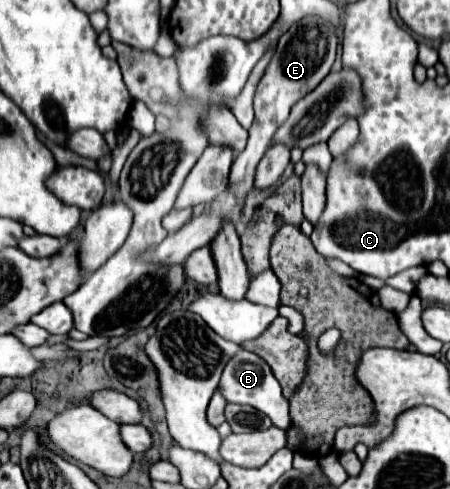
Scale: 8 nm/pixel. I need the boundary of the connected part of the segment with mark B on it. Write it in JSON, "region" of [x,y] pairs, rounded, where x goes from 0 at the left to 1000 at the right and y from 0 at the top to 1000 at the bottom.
{"region":[[[538,716],[538,720],[524,720],[511,732],[511,740],[502,744],[502,753],[493,761],[484,798],[493,802],[493,810],[502,810],[502,822],[516,822],[516,826],[551,826],[560,834],[573,834],[618,875],[636,879],[644,871],[642,822],[631,814],[627,793],[622,793],[618,777],[609,773],[600,748],[582,732],[573,732],[564,720]]]}

